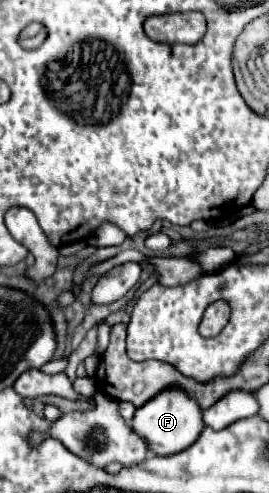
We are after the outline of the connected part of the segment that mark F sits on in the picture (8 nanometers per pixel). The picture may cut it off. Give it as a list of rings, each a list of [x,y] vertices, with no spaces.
[[[165,388],[163,392],[153,396],[149,402],[145,402],[135,412],[131,426],[139,436],[143,436],[149,442],[149,448],[159,456],[177,454],[177,452],[189,448],[189,444],[193,444],[193,440],[205,428],[201,406],[197,404],[197,400],[193,396],[189,396],[181,388]]]

